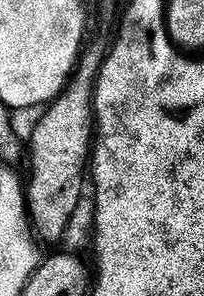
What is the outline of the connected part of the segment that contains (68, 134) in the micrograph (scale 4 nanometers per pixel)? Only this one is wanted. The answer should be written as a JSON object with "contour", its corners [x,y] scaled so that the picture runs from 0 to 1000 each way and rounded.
{"contour":[[[436,128],[402,155],[373,236],[328,291],[255,338],[127,476],[127,547],[147,557],[123,608],[123,686],[162,791],[211,821],[299,818],[319,767],[422,632],[422,588],[461,463],[456,301],[500,206],[529,186],[534,135]]]}

